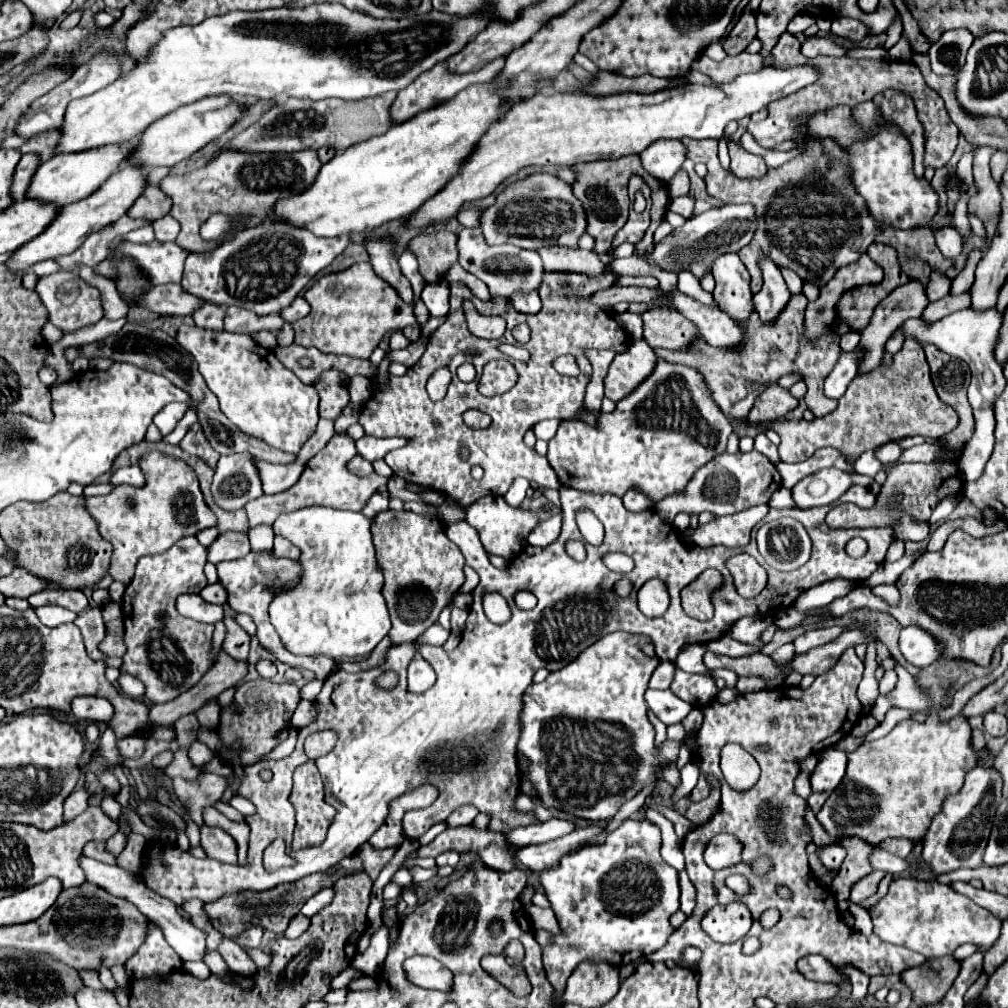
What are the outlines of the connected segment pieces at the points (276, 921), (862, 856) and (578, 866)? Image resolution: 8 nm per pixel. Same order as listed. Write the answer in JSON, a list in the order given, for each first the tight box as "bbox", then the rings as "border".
[{"bbox":[205,870,359,936],"border":[[[335,870],[335,874],[331,872],[319,872],[319,874],[311,874],[303,880],[295,880],[291,884],[279,884],[275,888],[269,888],[267,892],[235,892],[235,894],[227,894],[223,896],[223,900],[215,900],[211,904],[205,904],[205,914],[209,916],[209,922],[223,934],[223,936],[239,936],[245,930],[249,930],[249,926],[259,926],[273,930],[275,934],[283,934],[289,920],[299,914],[299,910],[303,908],[303,904],[317,894],[321,888],[333,886],[335,880],[339,880],[341,876],[353,876],[359,874],[359,870]]]},{"bbox":[831,838,873,900],"border":[[[847,838],[847,840],[837,840],[837,844],[843,844],[847,850],[847,858],[841,864],[833,886],[831,886],[831,894],[837,900],[849,900],[849,892],[853,888],[853,884],[857,880],[861,880],[863,876],[867,876],[873,868],[867,862],[871,846],[867,842],[861,842],[859,838]]]},{"bbox":[535,820,679,1001],"border":[[[625,820],[615,832],[611,832],[601,846],[587,846],[571,856],[561,858],[561,862],[541,874],[541,884],[551,902],[551,908],[563,928],[561,936],[549,944],[549,934],[537,930],[535,938],[543,946],[543,968],[547,980],[553,986],[553,1000],[559,1001],[567,984],[567,978],[583,960],[605,960],[613,966],[633,962],[637,958],[649,956],[663,948],[673,932],[669,922],[671,914],[679,910],[679,880],[677,870],[663,862],[659,856],[661,830],[647,820]]]}]

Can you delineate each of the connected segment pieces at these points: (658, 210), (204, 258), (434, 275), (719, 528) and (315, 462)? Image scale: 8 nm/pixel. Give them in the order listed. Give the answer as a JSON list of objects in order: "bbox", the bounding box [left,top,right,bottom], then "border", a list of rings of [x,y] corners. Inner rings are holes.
[{"bbox":[573,156,669,254],"border":[[[623,156],[621,160],[599,160],[599,162],[591,162],[591,164],[577,164],[577,166],[573,166],[573,172],[577,174],[577,184],[573,186],[573,192],[575,192],[575,196],[579,196],[579,200],[583,200],[583,206],[587,212],[587,222],[589,222],[587,232],[595,238],[595,252],[597,254],[609,254],[615,234],[627,222],[627,184],[629,184],[629,178],[633,174],[639,174],[651,188],[651,198],[653,198],[651,226],[645,232],[643,240],[649,246],[653,244],[653,232],[659,226],[661,216],[667,212],[669,194],[667,194],[667,186],[663,182],[651,178],[641,168],[639,156]],[[601,218],[607,218],[607,220],[601,220]]]},{"bbox":[181,222,349,316],"border":[[[285,222],[259,224],[259,228],[249,228],[233,242],[225,242],[211,252],[189,254],[181,284],[189,294],[203,300],[207,298],[219,306],[241,306],[257,316],[279,314],[299,296],[317,272],[327,268],[333,258],[347,248],[349,242],[347,236],[317,238]]]},{"bbox":[407,230,459,282],"border":[[[439,230],[433,234],[419,234],[413,240],[409,240],[407,250],[415,254],[419,260],[419,272],[425,278],[425,282],[439,282],[443,280],[445,272],[457,264],[459,250],[457,250],[457,236]]]},{"bbox":[687,504,769,548],"border":[[[759,504],[755,508],[747,508],[733,516],[719,516],[711,520],[705,526],[699,526],[697,530],[687,530],[691,540],[697,546],[715,546],[723,544],[727,548],[739,548],[749,542],[753,526],[767,514],[769,506]]]},{"bbox":[245,432,387,528],"border":[[[341,432],[341,434],[335,434],[323,450],[319,450],[309,462],[307,462],[307,468],[303,470],[299,482],[281,492],[281,494],[273,494],[273,496],[261,496],[261,498],[255,498],[251,500],[245,508],[247,508],[247,518],[249,518],[249,528],[255,528],[259,524],[273,524],[277,520],[279,514],[283,512],[293,512],[293,510],[299,510],[299,508],[307,508],[307,506],[331,506],[331,508],[337,508],[337,510],[355,510],[355,512],[361,512],[363,506],[367,504],[369,496],[377,492],[379,486],[385,486],[387,484],[387,478],[383,476],[369,476],[369,478],[361,478],[359,476],[353,476],[347,472],[347,462],[357,454],[355,450],[355,440],[347,434],[347,432]]]}]

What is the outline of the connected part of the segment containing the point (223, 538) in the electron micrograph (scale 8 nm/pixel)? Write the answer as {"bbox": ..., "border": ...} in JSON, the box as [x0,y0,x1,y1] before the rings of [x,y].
{"bbox":[207,532,251,564],"border":[[[221,532],[211,546],[207,546],[207,562],[219,564],[223,560],[235,560],[251,550],[245,532]]]}

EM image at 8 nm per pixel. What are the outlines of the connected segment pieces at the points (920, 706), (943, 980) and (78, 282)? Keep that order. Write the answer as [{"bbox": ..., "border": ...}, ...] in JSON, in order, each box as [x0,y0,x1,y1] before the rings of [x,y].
[{"bbox":[873,662,931,722],"border":[[[897,662],[895,664],[895,672],[899,676],[899,682],[895,686],[895,690],[887,696],[879,696],[877,702],[875,702],[875,708],[873,708],[873,716],[877,722],[883,722],[885,718],[885,712],[891,708],[891,706],[899,706],[899,708],[907,708],[911,712],[919,712],[919,710],[929,710],[931,706],[931,700],[919,692],[917,688],[917,682],[915,678],[907,672],[907,668]]]},{"bbox":[901,956,961,1006],"border":[[[941,956],[935,960],[927,960],[923,966],[901,972],[901,980],[913,992],[913,1000],[917,1006],[933,1004],[939,1002],[951,988],[959,968],[961,960],[957,960],[955,956]]]},{"bbox":[35,272,103,332],"border":[[[55,272],[55,274],[43,276],[43,278],[39,278],[35,292],[39,294],[39,298],[43,300],[47,312],[49,312],[49,322],[55,324],[57,328],[61,328],[61,332],[75,332],[75,330],[91,326],[103,318],[99,290],[89,286],[75,272]]]}]

